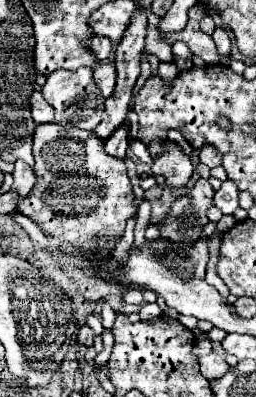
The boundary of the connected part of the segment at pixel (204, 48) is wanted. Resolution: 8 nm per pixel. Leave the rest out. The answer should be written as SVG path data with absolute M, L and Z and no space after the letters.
M187 21L185 29L179 31L179 33L165 33L165 31L161 31L161 39L165 43L169 43L169 45L173 45L177 41L187 43L191 53L201 57L205 61L205 65L217 65L219 63L219 55L215 51L215 43L213 43L211 35L203 33L197 21Z

